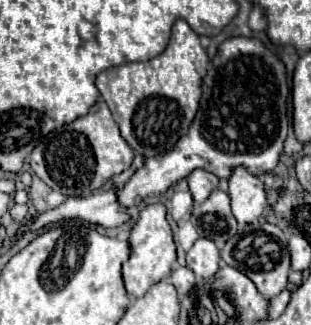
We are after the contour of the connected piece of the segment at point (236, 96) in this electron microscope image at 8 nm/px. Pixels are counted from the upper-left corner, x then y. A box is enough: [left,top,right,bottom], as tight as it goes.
[22,37,290,231]

